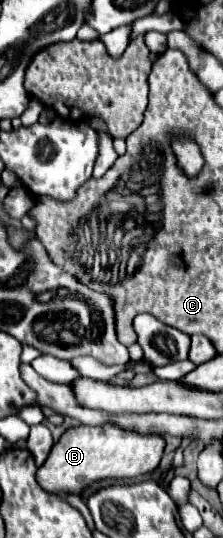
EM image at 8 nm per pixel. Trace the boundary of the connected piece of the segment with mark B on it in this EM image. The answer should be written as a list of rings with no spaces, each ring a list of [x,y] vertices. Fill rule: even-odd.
[[[116,424],[100,426],[76,426],[68,428],[60,440],[52,446],[52,452],[42,468],[38,468],[38,482],[48,492],[66,494],[82,492],[96,480],[104,478],[136,478],[150,470],[156,470],[164,452],[166,440],[162,434],[138,434],[124,430]]]

